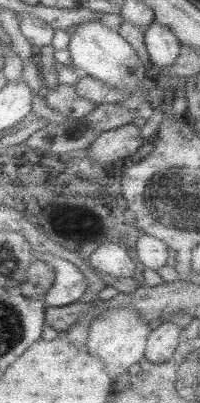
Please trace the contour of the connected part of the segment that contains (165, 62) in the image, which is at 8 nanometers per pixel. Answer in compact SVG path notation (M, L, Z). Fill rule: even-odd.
M154 21L143 31L143 44L150 63L162 69L175 63L181 46L168 27Z

